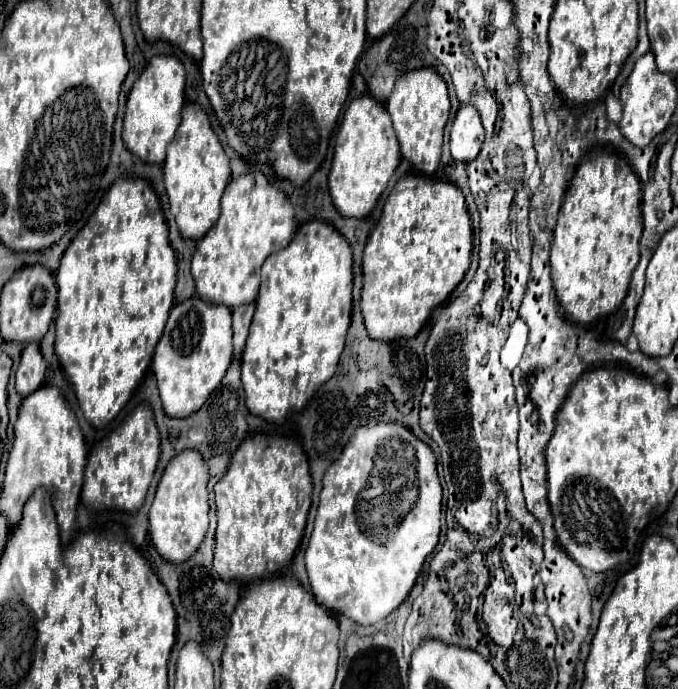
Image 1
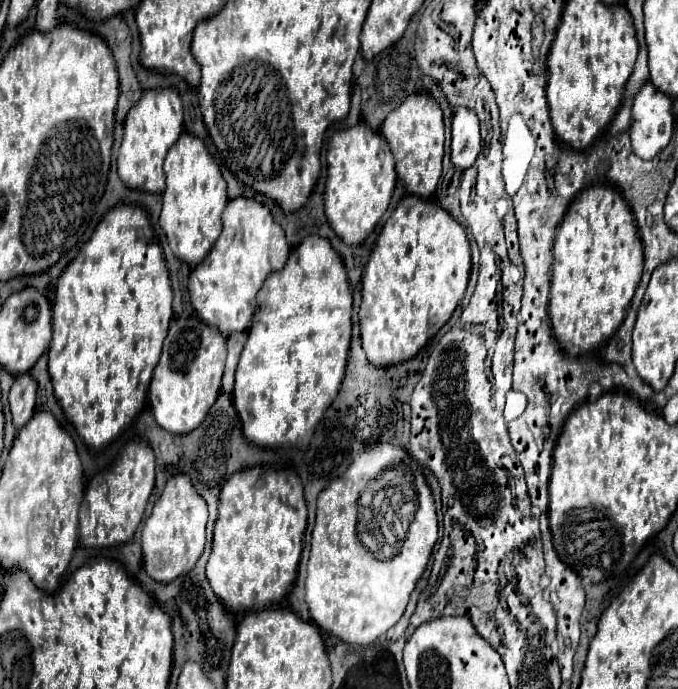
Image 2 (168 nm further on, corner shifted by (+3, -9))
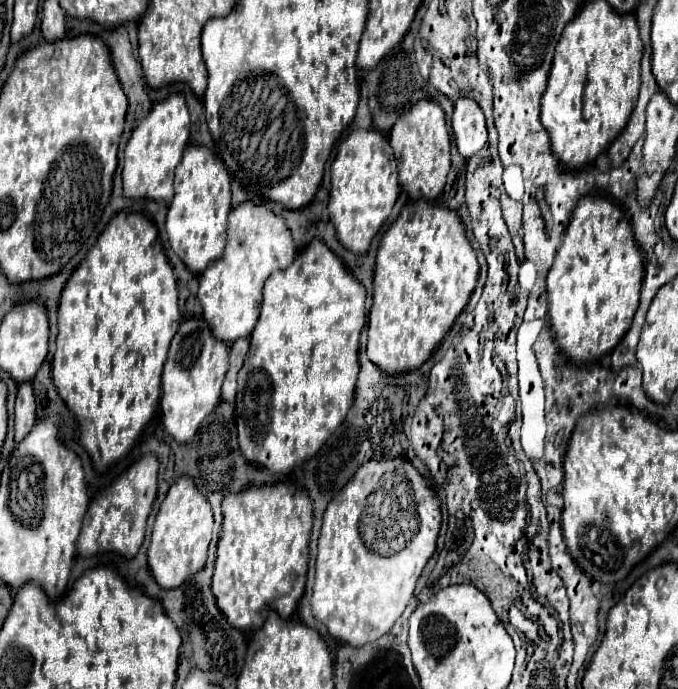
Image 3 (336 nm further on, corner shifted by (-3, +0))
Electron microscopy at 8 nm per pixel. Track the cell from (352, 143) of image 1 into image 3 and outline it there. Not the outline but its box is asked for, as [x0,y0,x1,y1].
[328,129,400,253]

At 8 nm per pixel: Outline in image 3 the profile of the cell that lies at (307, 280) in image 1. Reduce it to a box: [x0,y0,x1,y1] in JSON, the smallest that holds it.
[236,241,366,473]

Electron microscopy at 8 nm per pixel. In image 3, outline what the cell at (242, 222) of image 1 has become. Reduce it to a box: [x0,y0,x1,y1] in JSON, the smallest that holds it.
[198,201,296,345]

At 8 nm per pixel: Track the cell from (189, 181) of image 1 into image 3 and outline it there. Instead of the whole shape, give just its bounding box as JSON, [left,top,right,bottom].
[166,145,230,275]

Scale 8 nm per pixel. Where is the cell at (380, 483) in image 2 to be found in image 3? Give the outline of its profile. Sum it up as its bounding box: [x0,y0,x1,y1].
[312,461,440,647]

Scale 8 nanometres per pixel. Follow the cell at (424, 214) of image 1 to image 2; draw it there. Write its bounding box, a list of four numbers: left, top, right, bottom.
[360,196,470,366]

